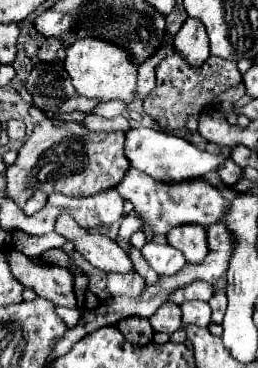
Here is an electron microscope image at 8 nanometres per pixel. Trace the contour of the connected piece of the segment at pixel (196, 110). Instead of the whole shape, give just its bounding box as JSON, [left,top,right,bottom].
[143,52,241,128]

